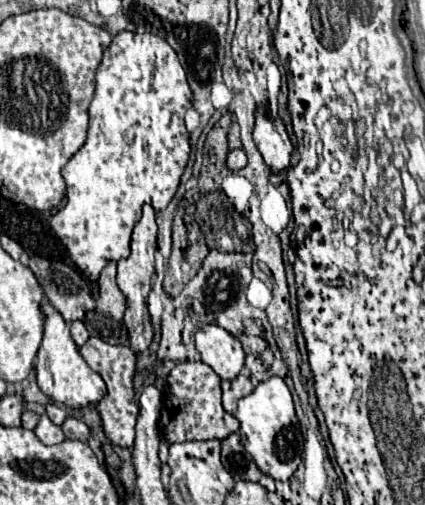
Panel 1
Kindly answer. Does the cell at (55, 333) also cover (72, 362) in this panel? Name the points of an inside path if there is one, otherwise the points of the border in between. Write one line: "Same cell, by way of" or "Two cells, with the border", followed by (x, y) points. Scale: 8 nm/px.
Same cell, by way of (74, 361)

